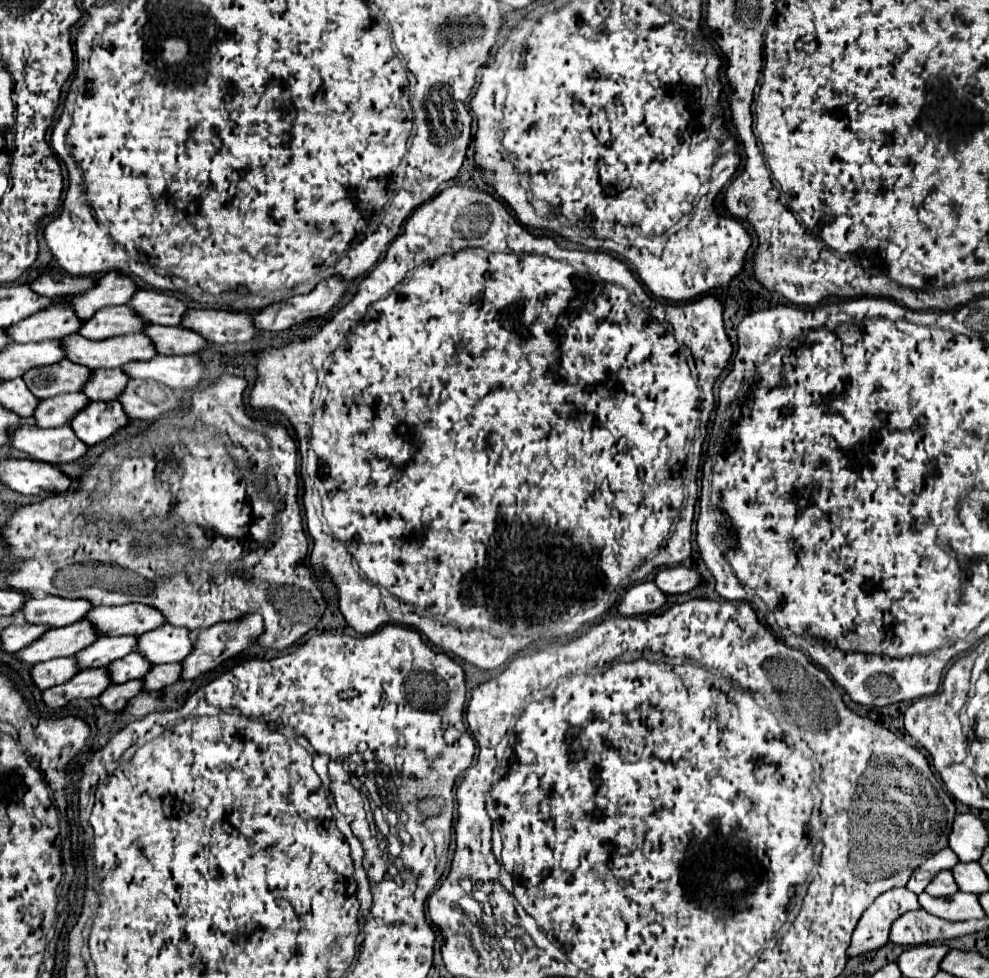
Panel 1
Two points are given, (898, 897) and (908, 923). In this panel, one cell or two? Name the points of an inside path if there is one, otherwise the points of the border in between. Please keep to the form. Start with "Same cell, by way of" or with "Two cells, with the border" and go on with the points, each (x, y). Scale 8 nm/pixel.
Two cells, with the border (889, 941), (891, 926), (893, 922), (897, 921), (897, 918), (900, 918), (907, 912), (922, 909)

